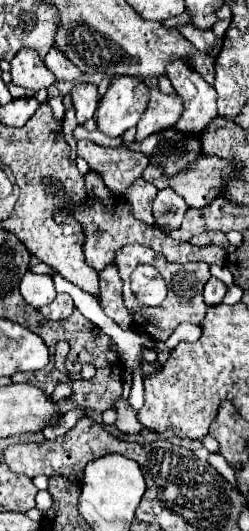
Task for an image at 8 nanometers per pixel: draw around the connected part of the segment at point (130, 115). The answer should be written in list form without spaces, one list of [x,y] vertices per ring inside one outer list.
[[[117,76],[117,78],[113,78],[109,90],[101,98],[99,108],[95,112],[97,128],[107,136],[121,136],[125,130],[137,126],[143,110],[147,108],[147,102],[149,102],[149,90],[147,90],[147,86],[143,84],[141,78],[135,78],[135,76]]]

